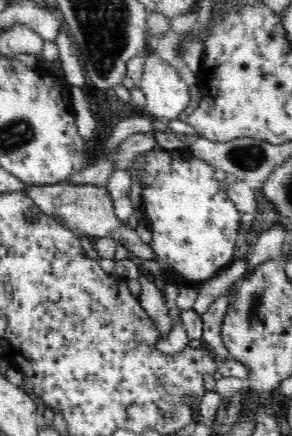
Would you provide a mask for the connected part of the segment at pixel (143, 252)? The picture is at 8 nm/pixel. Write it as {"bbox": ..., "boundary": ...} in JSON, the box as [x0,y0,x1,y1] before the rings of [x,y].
{"bbox":[25,182,181,280],"boundary":[[[63,182],[54,185],[43,186],[26,186],[25,191],[38,209],[44,214],[56,218],[63,226],[78,235],[94,236],[95,238],[112,238],[123,244],[128,249],[131,257],[139,257],[142,260],[155,260],[161,265],[161,274],[167,279],[178,280],[181,275],[172,267],[163,263],[155,254],[150,244],[146,244],[140,240],[140,236],[136,234],[136,230],[130,228],[128,224],[124,224],[118,219],[114,206],[112,206],[112,198],[106,186],[95,186],[92,184],[72,184]]]}

